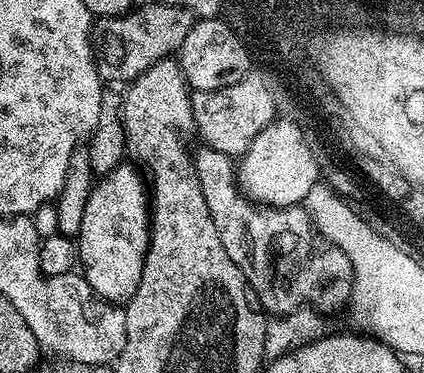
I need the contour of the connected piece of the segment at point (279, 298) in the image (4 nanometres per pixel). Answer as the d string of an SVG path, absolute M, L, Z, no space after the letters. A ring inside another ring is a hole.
M217 150L196 151L193 166L203 188L203 200L207 200L207 212L211 212L211 220L215 220L215 232L219 232L227 256L231 256L239 272L243 272L266 315L295 314L310 306L328 316L350 305L355 289L351 260L347 260L338 246L322 241L304 205L254 204L239 185L234 159Z

